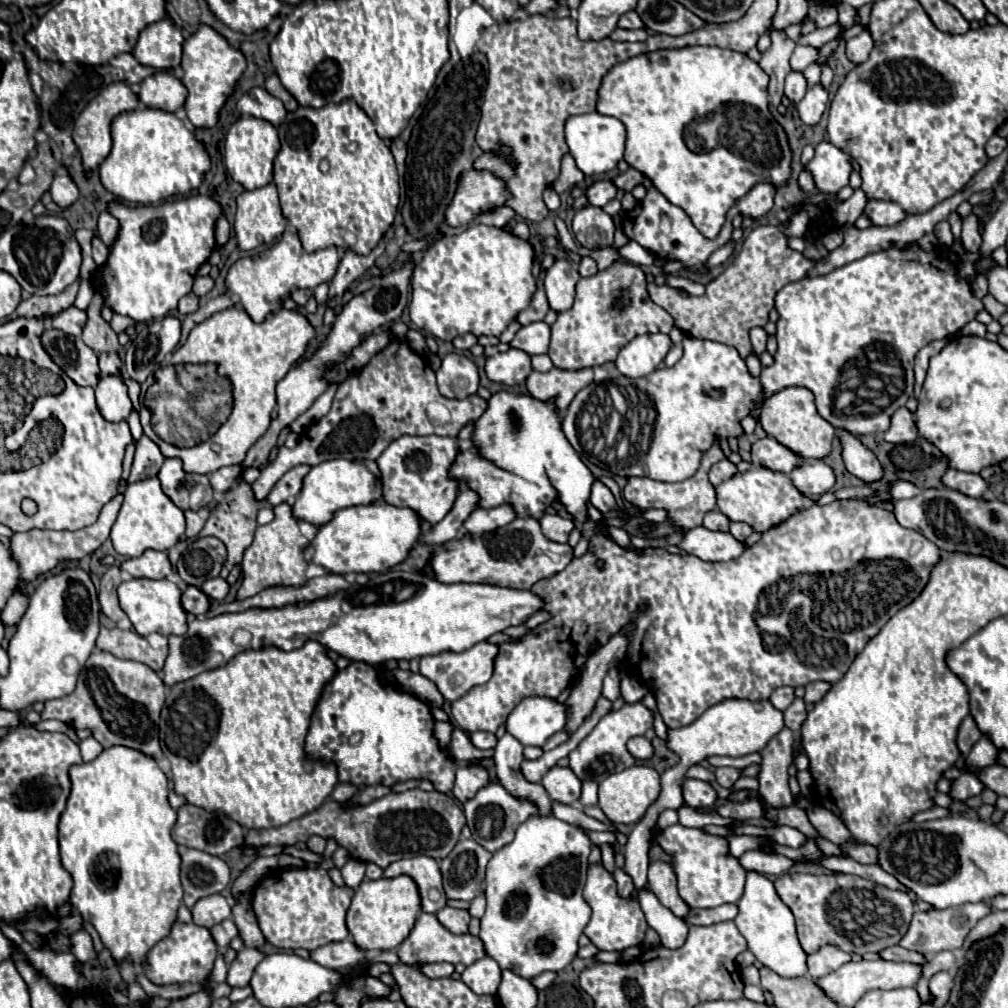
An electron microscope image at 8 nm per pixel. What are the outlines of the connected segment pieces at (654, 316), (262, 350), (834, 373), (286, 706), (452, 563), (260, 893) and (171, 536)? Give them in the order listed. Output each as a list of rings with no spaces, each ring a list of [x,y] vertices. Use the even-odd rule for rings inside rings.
[[[616,262],[608,270],[598,272],[596,276],[590,278],[580,278],[576,286],[576,300],[574,306],[566,312],[558,314],[558,320],[552,324],[552,340],[550,340],[550,352],[548,356],[552,358],[554,366],[560,370],[580,370],[580,368],[594,368],[602,366],[606,362],[614,362],[620,348],[626,346],[632,338],[640,334],[654,334],[662,332],[668,334],[674,326],[672,316],[654,304],[646,292],[646,282],[644,282],[644,272],[640,266],[634,266],[630,262]]]
[[[238,306],[226,308],[222,312],[216,312],[210,320],[204,320],[198,324],[188,340],[172,354],[172,358],[161,363],[165,365],[178,364],[216,364],[216,370],[220,376],[228,378],[232,384],[232,398],[234,406],[228,416],[228,422],[224,422],[216,436],[212,440],[202,442],[194,448],[176,448],[172,444],[166,444],[156,436],[152,430],[152,412],[146,406],[140,406],[140,422],[143,433],[158,444],[162,454],[166,458],[180,458],[184,464],[184,472],[188,474],[210,474],[224,466],[234,466],[244,462],[246,452],[250,446],[268,430],[270,416],[276,406],[276,384],[282,380],[288,370],[304,356],[304,350],[308,342],[314,338],[314,328],[310,322],[294,312],[294,310],[278,310],[276,314],[270,314],[262,324],[252,322],[252,318]]]
[[[916,244],[880,250],[834,268],[830,274],[786,284],[776,294],[774,302],[780,314],[776,322],[778,350],[774,354],[774,364],[762,368],[760,374],[764,394],[772,396],[786,386],[810,388],[816,396],[820,416],[834,428],[846,428],[858,436],[886,432],[890,428],[892,412],[908,402],[914,390],[912,366],[916,352],[932,340],[952,336],[964,324],[974,320],[980,310],[984,310],[982,300],[974,298],[970,284],[958,276],[950,262],[942,258],[942,252],[924,252]]]
[[[306,642],[292,652],[274,646],[258,652],[246,650],[222,668],[168,688],[160,718],[160,740],[164,742],[164,756],[172,764],[174,792],[182,794],[188,804],[236,820],[242,828],[278,828],[316,810],[332,794],[338,776],[332,764],[306,758],[304,738],[322,688],[334,674],[336,666],[326,656],[324,646]]]
[[[516,518],[514,522],[510,522],[504,528],[498,528],[490,534],[484,534],[480,538],[472,538],[466,532],[462,532],[458,538],[438,546],[432,552],[430,564],[434,568],[436,580],[444,582],[444,584],[454,584],[454,582],[476,582],[476,584],[494,584],[494,586],[506,586],[506,588],[530,588],[534,582],[542,580],[542,578],[550,578],[556,572],[564,570],[570,560],[574,558],[572,546],[570,544],[556,544],[552,540],[548,540],[542,530],[540,530],[540,522],[534,518]]]
[[[278,868],[278,870],[272,870],[270,874],[266,874],[260,880],[260,884],[254,888],[252,910],[258,918],[260,930],[264,932],[266,940],[272,946],[284,948],[284,950],[304,948],[304,950],[312,952],[324,944],[340,942],[350,936],[350,932],[346,928],[346,912],[348,912],[352,894],[354,894],[352,888],[336,886],[324,868]]]
[[[146,478],[136,484],[128,484],[124,490],[124,502],[118,518],[112,526],[110,540],[118,554],[126,558],[136,558],[144,550],[168,550],[184,534],[184,512],[172,504],[172,500],[162,492],[158,478]]]

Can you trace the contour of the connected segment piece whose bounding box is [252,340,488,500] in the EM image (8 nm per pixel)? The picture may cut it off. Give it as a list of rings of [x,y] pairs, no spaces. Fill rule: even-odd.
[[[406,340],[390,342],[382,352],[378,352],[360,372],[350,374],[346,368],[332,368],[326,378],[338,382],[338,392],[334,396],[332,408],[326,416],[314,422],[306,434],[300,436],[294,448],[282,446],[272,464],[268,464],[260,478],[252,484],[256,498],[268,496],[272,486],[282,474],[298,464],[316,466],[326,460],[346,458],[346,460],[376,460],[390,442],[404,434],[412,436],[450,436],[456,438],[460,428],[470,420],[478,420],[488,406],[478,394],[472,394],[464,400],[448,400],[436,388],[436,374],[432,368],[408,346]],[[436,400],[450,410],[450,422],[444,426],[434,426],[426,416],[426,406]]]

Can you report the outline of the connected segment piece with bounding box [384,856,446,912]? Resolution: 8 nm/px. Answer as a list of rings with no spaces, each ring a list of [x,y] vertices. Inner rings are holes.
[[[414,856],[408,860],[396,860],[384,870],[386,878],[394,878],[400,874],[408,874],[418,884],[424,912],[438,912],[440,908],[444,908],[446,894],[442,890],[442,876],[440,876],[440,868],[438,868],[438,860],[432,860],[430,856]],[[432,888],[436,888],[440,892],[438,900],[430,898]]]

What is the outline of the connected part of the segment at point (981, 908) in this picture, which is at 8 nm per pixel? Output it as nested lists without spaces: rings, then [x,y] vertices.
[[[984,902],[978,904],[962,904],[958,908],[946,908],[946,910],[930,910],[930,912],[916,912],[908,932],[904,934],[904,938],[900,940],[902,948],[908,950],[916,950],[922,954],[932,954],[932,952],[942,952],[942,950],[952,950],[958,952],[964,944],[964,938],[968,936],[968,932],[976,926],[976,922],[980,918],[984,918],[990,912],[990,906]]]

